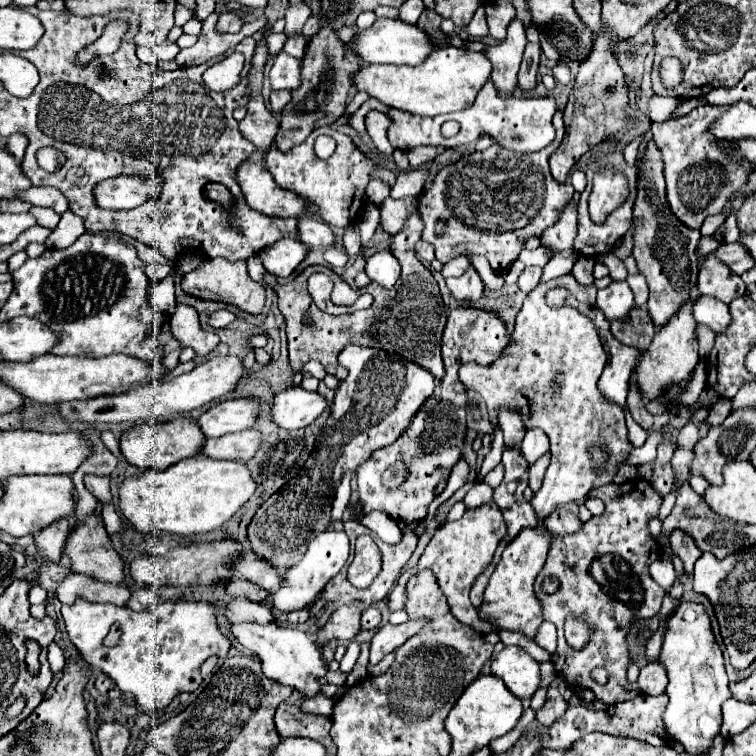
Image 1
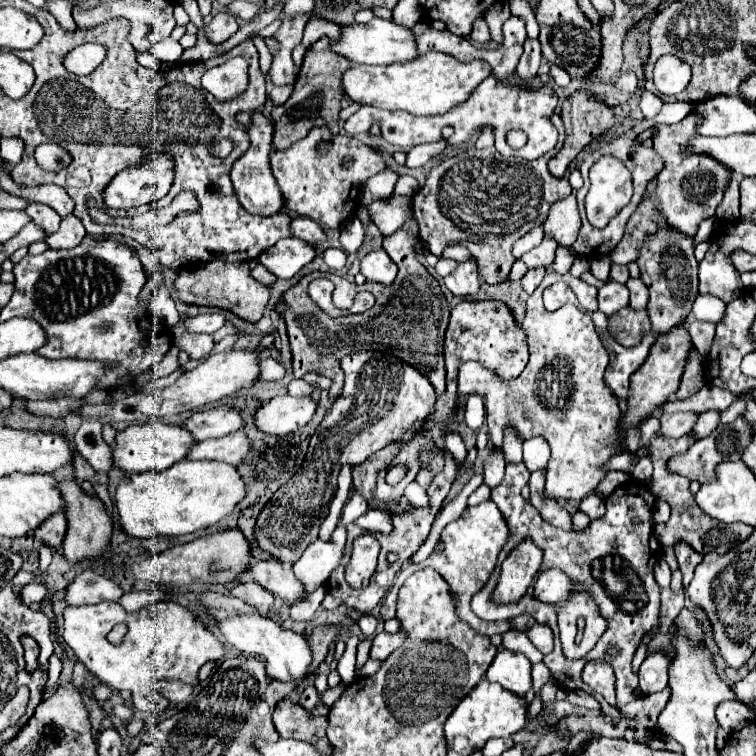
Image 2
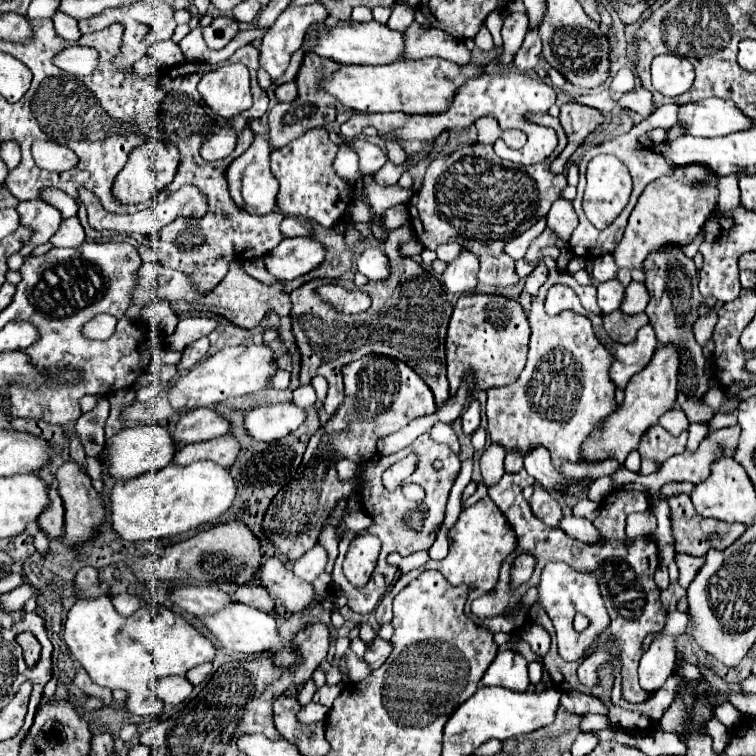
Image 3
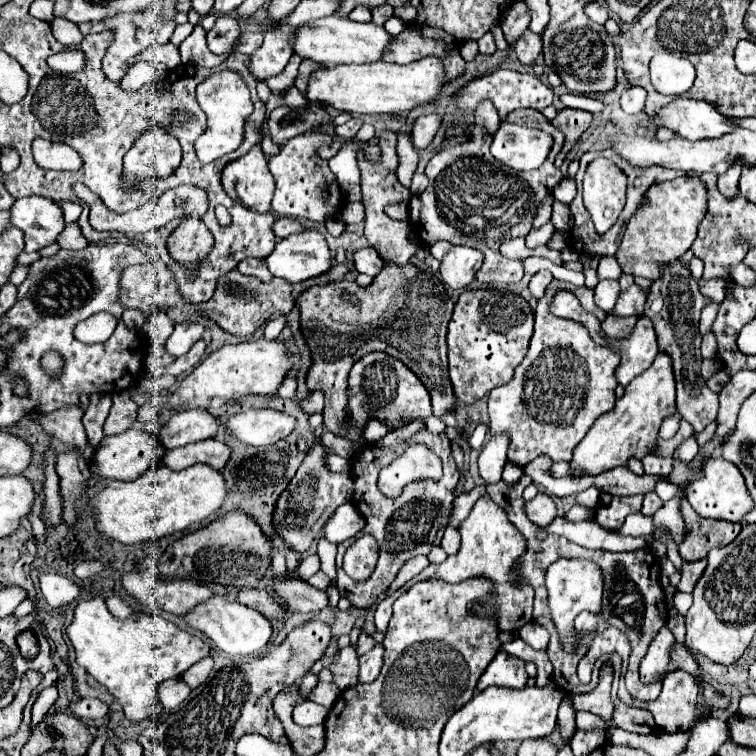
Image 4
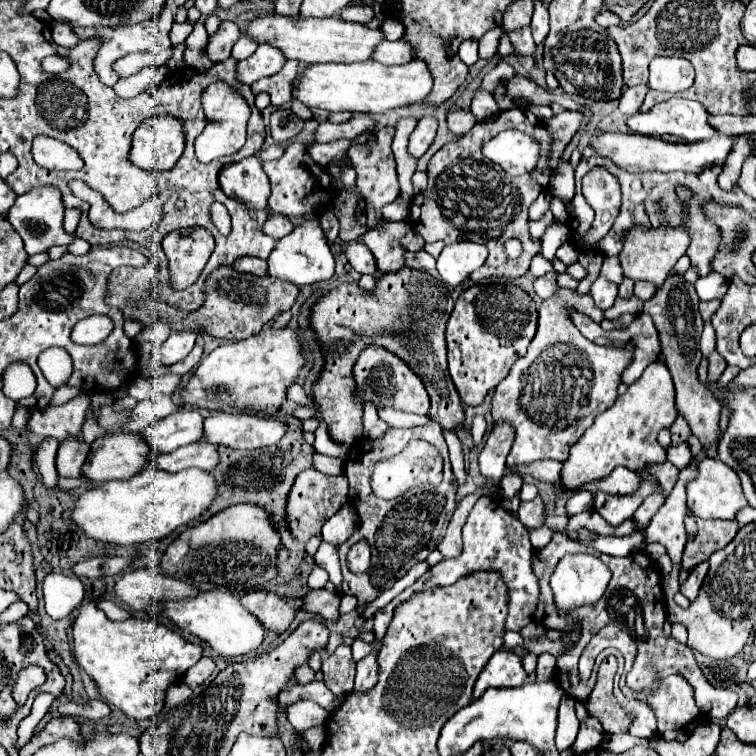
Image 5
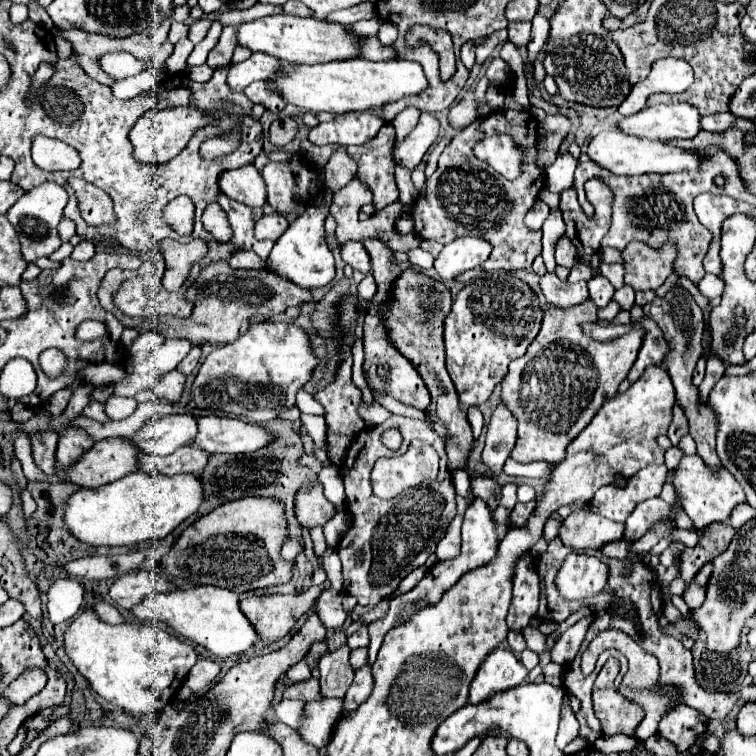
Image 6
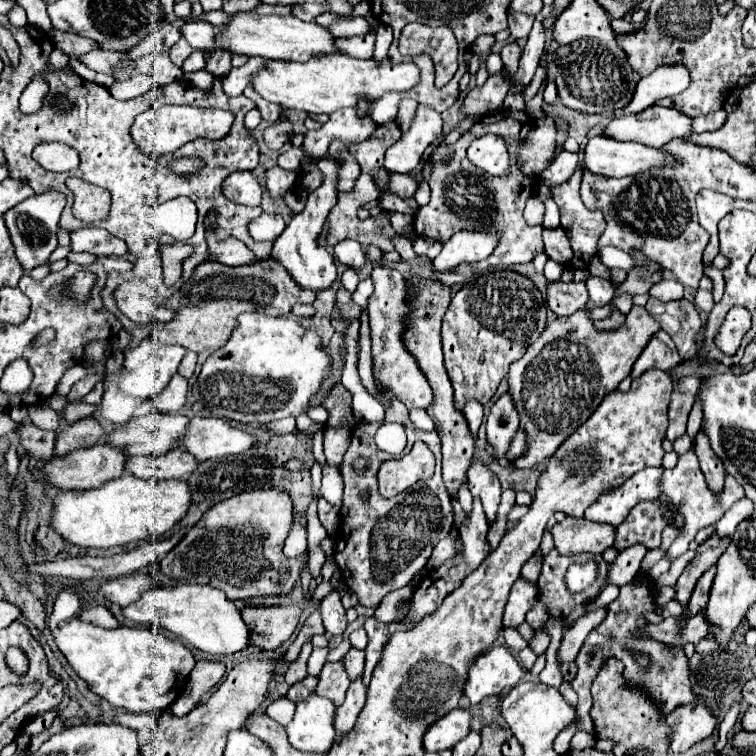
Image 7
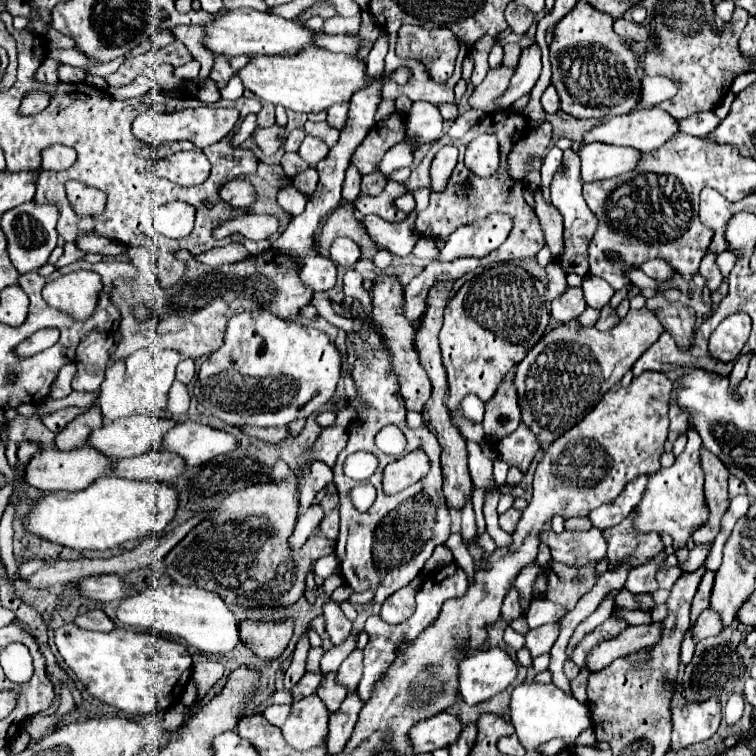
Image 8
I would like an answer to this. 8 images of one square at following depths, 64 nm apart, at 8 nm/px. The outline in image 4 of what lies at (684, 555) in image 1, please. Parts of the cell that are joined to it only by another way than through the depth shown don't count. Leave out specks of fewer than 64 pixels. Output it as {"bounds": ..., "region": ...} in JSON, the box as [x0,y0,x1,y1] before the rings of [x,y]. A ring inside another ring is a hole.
{"bounds":[680,560,706,592],"region":[[[698,560],[698,562],[684,562],[682,570],[680,570],[680,592],[692,592],[696,580],[700,578],[700,572],[704,572],[704,564],[706,560]]]}

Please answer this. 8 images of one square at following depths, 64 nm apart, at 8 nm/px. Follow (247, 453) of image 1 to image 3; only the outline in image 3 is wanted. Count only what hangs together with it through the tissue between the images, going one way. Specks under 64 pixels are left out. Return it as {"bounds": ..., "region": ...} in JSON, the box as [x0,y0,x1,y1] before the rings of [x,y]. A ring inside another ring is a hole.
{"bounds":[174,434,242,468],"region":[[[226,434],[226,436],[214,438],[214,440],[186,444],[184,448],[178,450],[178,454],[174,456],[174,462],[186,466],[196,460],[212,460],[216,464],[230,468],[236,462],[236,458],[240,456],[240,452],[242,452],[240,442],[232,434]]]}

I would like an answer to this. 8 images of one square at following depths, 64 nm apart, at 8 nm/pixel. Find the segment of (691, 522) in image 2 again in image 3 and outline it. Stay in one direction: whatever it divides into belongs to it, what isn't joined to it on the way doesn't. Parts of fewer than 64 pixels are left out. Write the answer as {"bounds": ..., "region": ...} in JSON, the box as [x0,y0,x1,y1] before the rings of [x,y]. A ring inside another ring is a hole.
{"bounds":[638,424,748,556],"region":[[[656,424],[656,426],[650,426],[648,432],[640,438],[638,452],[642,458],[652,458],[660,466],[660,462],[686,450],[686,438],[688,438],[688,432],[682,432],[678,438],[674,438],[662,426]],[[660,490],[656,494],[658,494],[660,500],[666,500],[670,504],[670,510],[672,510],[672,536],[674,536],[674,548],[676,548],[676,552],[686,552],[686,554],[692,554],[692,556],[706,556],[706,552],[710,548],[716,548],[716,550],[728,548],[748,528],[744,524],[724,524],[720,520],[702,518],[696,512],[696,508],[694,508],[694,504],[692,504],[692,500],[690,500],[688,494],[664,496]]]}

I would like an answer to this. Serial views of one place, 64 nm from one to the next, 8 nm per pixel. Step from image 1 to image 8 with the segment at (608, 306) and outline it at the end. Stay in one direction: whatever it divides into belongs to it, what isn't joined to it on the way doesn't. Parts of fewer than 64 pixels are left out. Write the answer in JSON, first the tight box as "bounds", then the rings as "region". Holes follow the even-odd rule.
{"bounds":[582,276,614,308],"region":[[[584,276],[582,282],[582,290],[584,290],[584,298],[586,304],[592,308],[602,308],[610,302],[610,298],[614,296],[612,286],[606,280],[600,280],[596,276]]]}

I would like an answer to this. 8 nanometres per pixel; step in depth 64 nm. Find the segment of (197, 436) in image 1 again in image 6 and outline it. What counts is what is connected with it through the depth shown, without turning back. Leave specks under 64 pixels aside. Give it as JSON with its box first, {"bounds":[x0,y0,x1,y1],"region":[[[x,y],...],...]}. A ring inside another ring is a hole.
{"bounds":[64,438,140,488],"region":[[[106,438],[96,442],[64,476],[82,488],[98,488],[138,470],[140,450],[126,438]]]}

